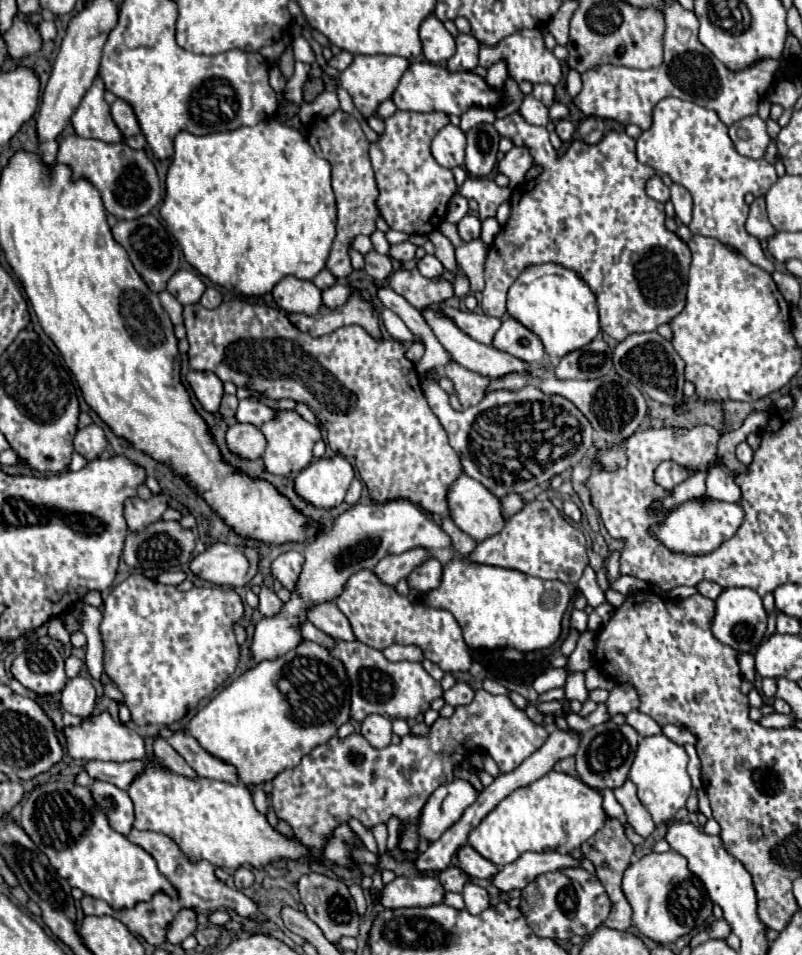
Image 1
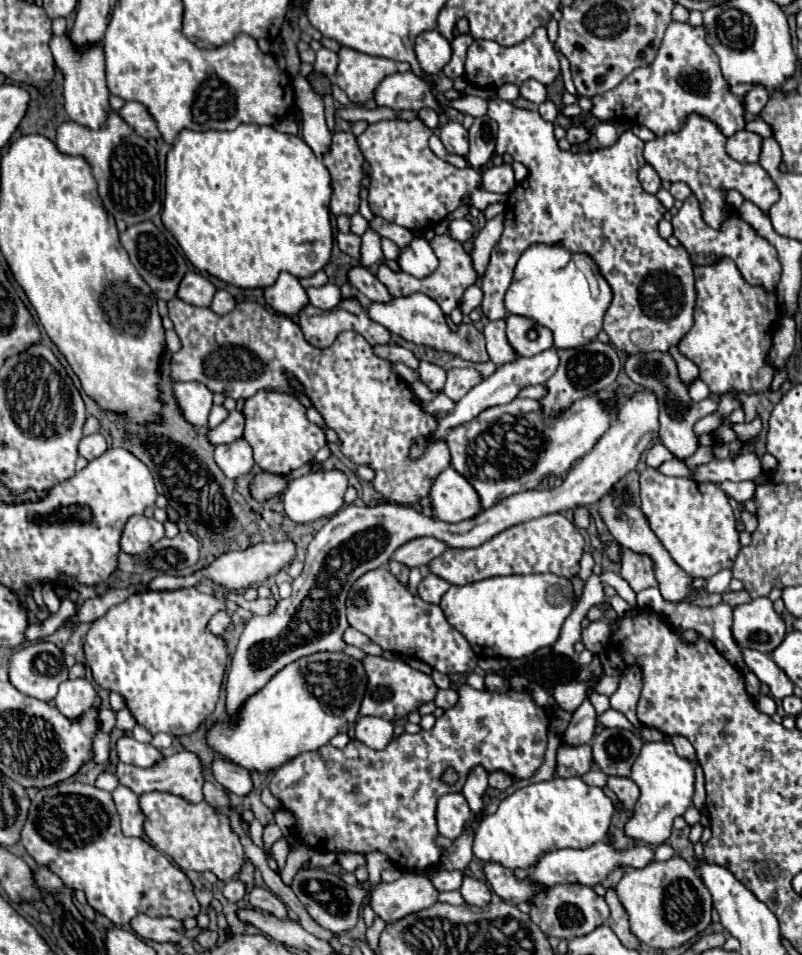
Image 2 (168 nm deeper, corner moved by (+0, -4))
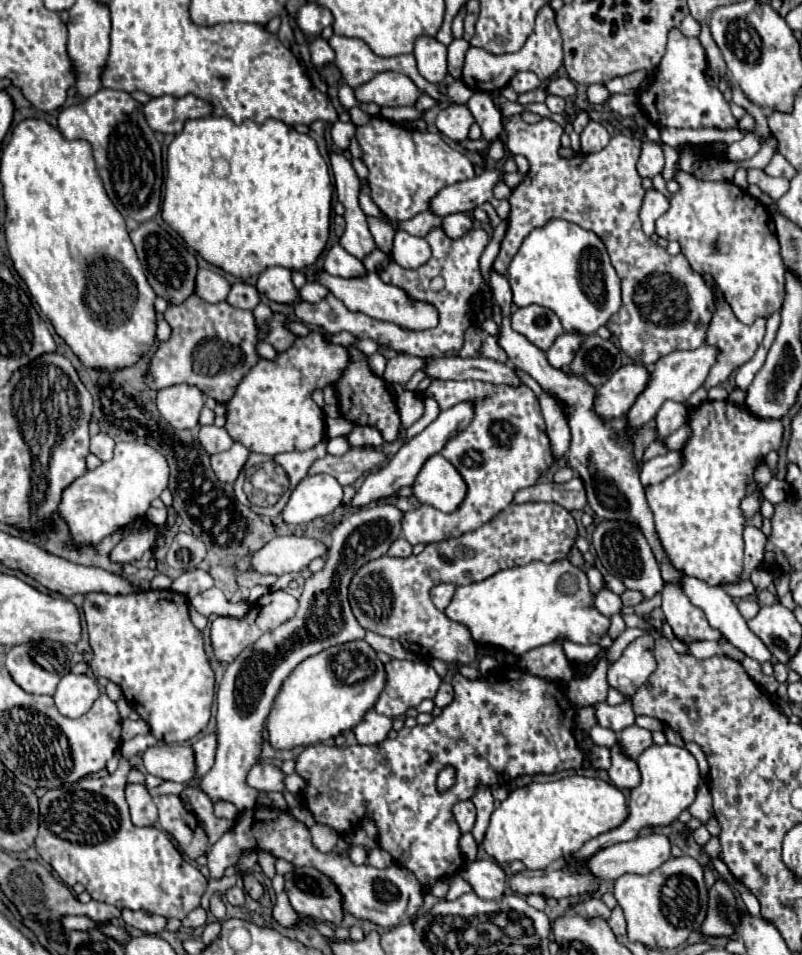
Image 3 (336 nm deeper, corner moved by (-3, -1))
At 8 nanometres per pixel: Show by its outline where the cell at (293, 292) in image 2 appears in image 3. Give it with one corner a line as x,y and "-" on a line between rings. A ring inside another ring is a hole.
275,266
275,268
267,268
265,272
259,274
257,280
257,290
267,296
273,302
281,302
281,304
289,304
297,298
297,288
291,282
291,272
287,268

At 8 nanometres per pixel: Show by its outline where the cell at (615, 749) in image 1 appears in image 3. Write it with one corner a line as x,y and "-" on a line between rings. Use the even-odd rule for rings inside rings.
629,726
619,734
619,744
623,746
625,754
631,758
639,758
639,754
653,744
653,736
649,730
643,730
641,726

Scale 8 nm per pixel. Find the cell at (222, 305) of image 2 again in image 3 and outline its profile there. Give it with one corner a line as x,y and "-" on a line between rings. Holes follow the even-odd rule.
237,282
237,284
233,284
233,288
227,296
227,302
231,306
243,308
243,310
253,310
259,304
257,302
257,288
251,284
245,284
245,282

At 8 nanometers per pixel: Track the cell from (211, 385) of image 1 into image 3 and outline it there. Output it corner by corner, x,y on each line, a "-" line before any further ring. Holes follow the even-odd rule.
177,384
157,392
157,410
175,428
195,428
203,408
203,392
197,386

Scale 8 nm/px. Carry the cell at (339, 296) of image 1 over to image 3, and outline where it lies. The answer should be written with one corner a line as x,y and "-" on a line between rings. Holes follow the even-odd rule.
307,282
301,290
299,290
299,296
301,300
307,300
307,302
321,302
325,296
329,294
329,290
317,282

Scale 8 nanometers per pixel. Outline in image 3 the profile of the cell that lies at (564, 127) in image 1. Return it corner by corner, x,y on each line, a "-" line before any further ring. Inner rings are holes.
589,120
589,124
585,126
585,130
581,134
581,150
583,150
583,154
603,150
607,146
609,138
611,138
611,134
607,132
607,128
603,124

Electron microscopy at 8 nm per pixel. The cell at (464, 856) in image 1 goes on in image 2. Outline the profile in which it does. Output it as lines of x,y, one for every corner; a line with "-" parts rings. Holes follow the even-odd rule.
484,863
482,867
484,875
486,875
486,881
490,885
490,889
504,901
510,901
510,903
520,903
520,901
528,901
536,891
540,891
542,887
540,885
534,885
530,883
528,879
524,881
516,881
514,873
498,863

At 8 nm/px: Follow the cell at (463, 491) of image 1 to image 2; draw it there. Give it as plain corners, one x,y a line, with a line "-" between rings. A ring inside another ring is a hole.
448,467
436,477
430,491
430,499
436,517
446,523
460,523
484,511
472,483
460,473
456,473
456,469
452,467

